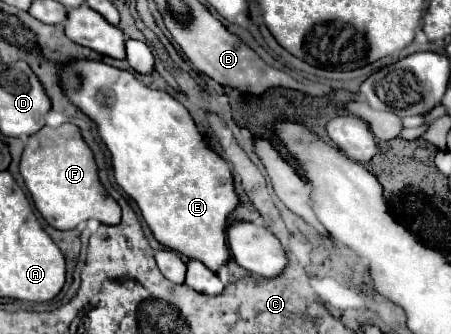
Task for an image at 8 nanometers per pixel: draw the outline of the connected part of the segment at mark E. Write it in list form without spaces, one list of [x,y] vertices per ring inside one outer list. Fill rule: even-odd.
[[[73,58],[69,62],[63,62],[59,66],[59,84],[63,88],[63,94],[97,124],[97,132],[111,152],[113,176],[117,184],[137,202],[143,220],[151,228],[153,236],[165,248],[195,258],[209,270],[217,272],[219,266],[229,260],[225,226],[229,214],[239,204],[239,198],[233,188],[229,164],[205,144],[187,108],[167,92],[147,88],[131,72],[117,70],[97,60]]]

